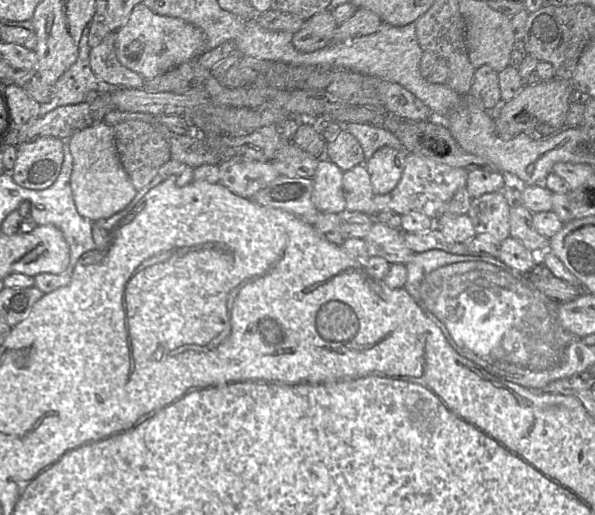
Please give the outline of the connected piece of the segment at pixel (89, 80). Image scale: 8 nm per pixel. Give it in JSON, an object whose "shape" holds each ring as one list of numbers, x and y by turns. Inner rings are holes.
{"shape":[[90,23,83,30,79,42,79,51,76,61,55,82,51,90,50,100,46,103,42,103,50,105,50,107,53,108,52,111,60,106,75,105,83,102,86,98,86,95,90,91,96,91,97,93,106,93,122,88,122,86,115,86,113,84,104,82,103,80,97,78,92,72,89,61,90,47,88,46,89,25]]}

